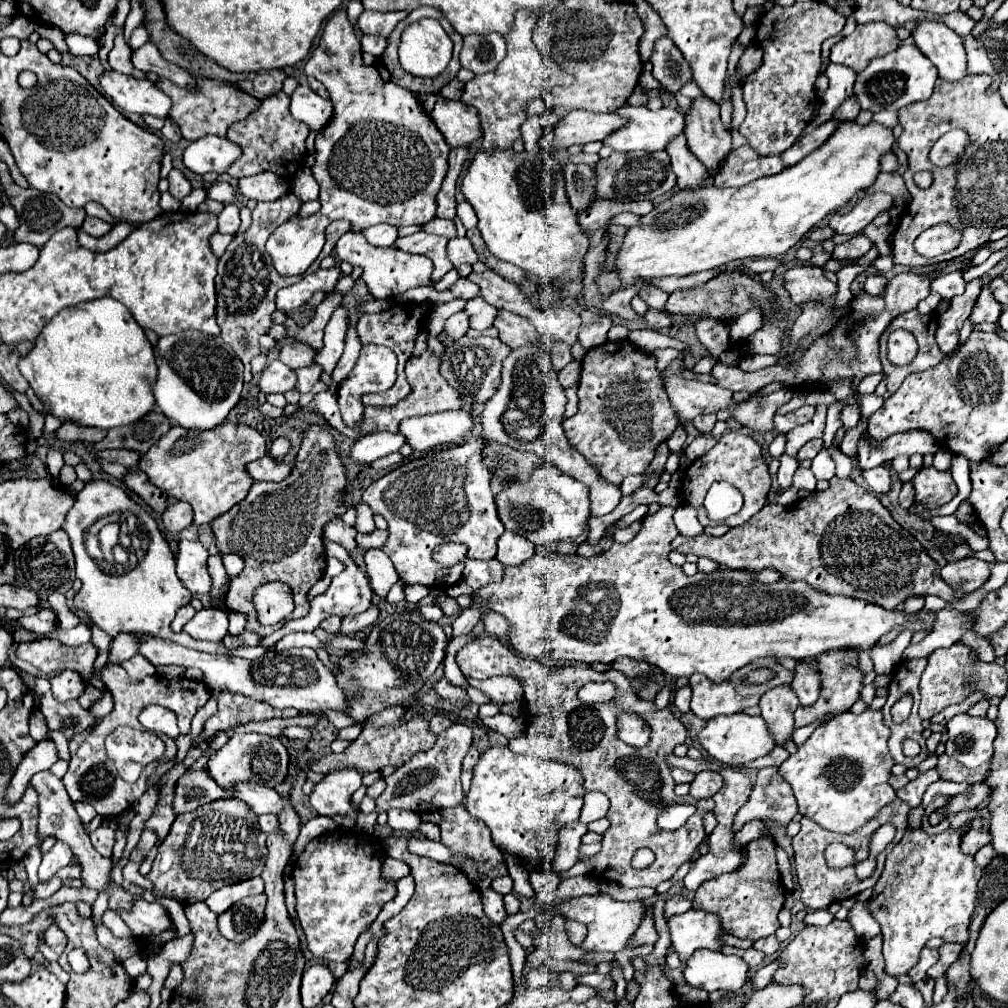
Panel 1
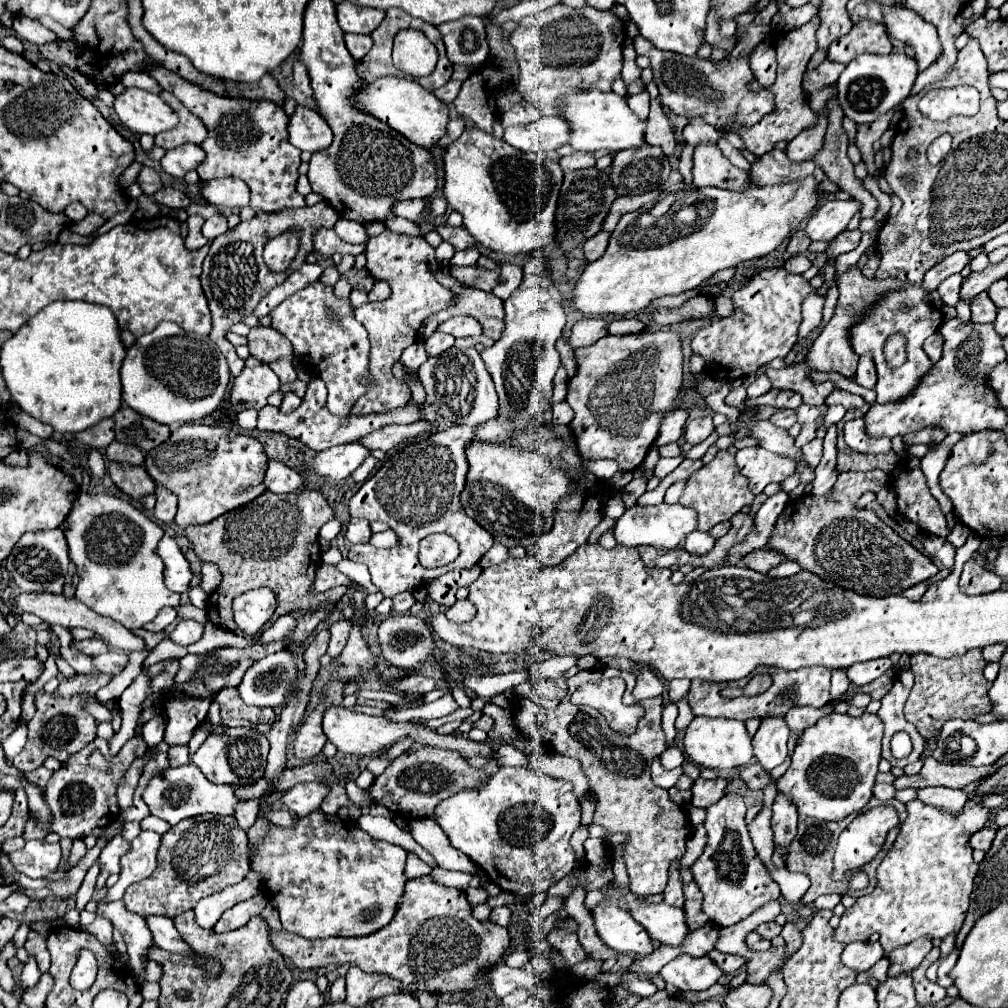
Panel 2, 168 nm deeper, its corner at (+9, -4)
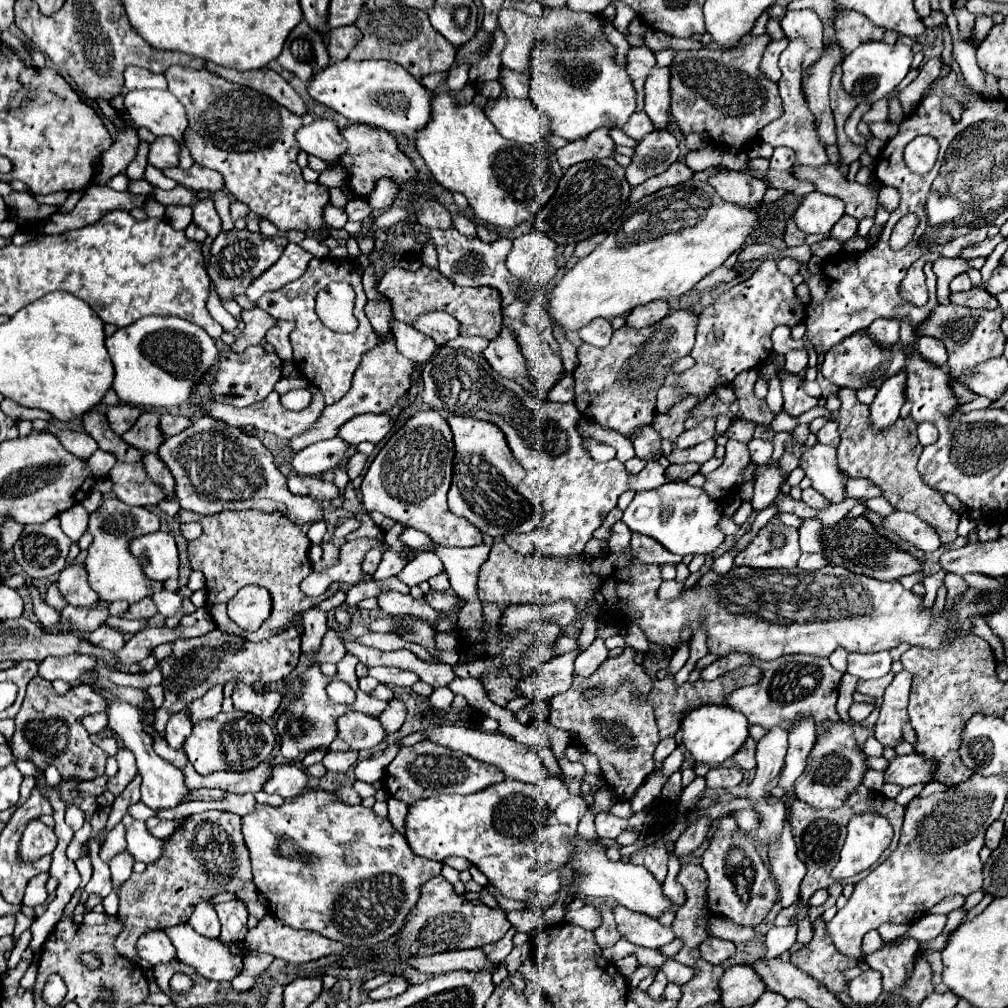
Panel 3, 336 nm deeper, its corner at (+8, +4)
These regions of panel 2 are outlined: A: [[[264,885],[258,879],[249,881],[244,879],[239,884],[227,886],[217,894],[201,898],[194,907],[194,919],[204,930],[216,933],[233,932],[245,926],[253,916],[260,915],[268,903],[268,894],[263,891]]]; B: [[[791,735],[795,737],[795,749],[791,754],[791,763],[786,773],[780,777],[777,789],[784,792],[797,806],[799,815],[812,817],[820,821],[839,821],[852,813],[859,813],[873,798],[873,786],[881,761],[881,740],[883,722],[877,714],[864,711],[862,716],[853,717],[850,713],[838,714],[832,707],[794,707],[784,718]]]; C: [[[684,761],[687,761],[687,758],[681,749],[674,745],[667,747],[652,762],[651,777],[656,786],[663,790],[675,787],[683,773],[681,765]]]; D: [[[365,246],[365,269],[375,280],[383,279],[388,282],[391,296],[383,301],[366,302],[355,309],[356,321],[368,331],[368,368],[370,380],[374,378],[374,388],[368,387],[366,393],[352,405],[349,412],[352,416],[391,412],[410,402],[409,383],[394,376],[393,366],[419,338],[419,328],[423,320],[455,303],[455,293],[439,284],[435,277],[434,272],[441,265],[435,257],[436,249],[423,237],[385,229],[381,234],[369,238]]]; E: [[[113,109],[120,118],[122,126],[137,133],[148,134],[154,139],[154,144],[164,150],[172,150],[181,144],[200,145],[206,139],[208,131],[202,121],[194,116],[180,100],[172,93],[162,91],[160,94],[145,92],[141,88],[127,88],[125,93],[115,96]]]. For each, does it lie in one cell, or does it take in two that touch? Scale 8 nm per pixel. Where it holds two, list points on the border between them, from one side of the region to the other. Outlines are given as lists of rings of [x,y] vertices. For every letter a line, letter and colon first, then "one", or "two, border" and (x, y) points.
A: two, border (263, 891), (251, 898), (234, 903), (217, 919), (213, 930)
B: two, border (833, 711), (820, 717), (808, 727), (796, 744)
C: two, border (659, 756), (660, 763), (665, 769), (680, 767)
D: one
E: two, border (158, 95), (173, 110), (178, 122), (171, 129), (160, 131), (152, 136)

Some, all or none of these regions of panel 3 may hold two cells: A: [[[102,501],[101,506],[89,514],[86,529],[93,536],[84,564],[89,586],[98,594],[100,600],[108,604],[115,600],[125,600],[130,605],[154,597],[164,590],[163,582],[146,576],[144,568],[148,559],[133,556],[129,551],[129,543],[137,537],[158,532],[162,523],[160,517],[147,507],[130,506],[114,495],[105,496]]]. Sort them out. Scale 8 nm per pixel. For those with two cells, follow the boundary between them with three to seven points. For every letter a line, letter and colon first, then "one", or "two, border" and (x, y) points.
A: one

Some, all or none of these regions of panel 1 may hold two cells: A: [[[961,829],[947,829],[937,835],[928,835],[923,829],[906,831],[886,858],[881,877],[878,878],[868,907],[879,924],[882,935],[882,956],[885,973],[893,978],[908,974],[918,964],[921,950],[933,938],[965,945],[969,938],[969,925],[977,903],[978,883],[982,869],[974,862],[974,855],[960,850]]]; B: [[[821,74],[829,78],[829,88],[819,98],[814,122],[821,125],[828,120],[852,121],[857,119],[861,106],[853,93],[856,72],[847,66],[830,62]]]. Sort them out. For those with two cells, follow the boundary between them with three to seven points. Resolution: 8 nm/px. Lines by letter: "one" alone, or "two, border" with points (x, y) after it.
A: one
B: two, border (853, 94), (851, 93), (832, 112), (832, 118)

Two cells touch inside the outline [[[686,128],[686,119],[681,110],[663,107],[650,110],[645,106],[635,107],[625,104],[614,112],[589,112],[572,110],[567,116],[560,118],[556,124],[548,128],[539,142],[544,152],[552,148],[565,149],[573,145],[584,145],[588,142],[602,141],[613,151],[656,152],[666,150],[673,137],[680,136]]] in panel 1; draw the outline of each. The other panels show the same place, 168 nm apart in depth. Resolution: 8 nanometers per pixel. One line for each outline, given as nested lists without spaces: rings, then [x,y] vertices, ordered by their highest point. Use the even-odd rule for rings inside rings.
[[[625,104],[617,111],[620,116],[624,116],[628,121],[627,125],[618,128],[616,132],[607,136],[602,140],[604,145],[613,148],[613,151],[631,152],[631,151],[645,151],[656,152],[659,150],[666,150],[669,142],[673,137],[680,136],[684,133],[686,128],[686,119],[681,110],[663,107],[658,110],[650,110],[645,106],[635,107]]]
[[[572,110],[548,128],[539,144],[544,152],[548,152],[552,148],[565,149],[573,145],[602,141],[627,123],[625,117],[620,116],[616,111]]]

